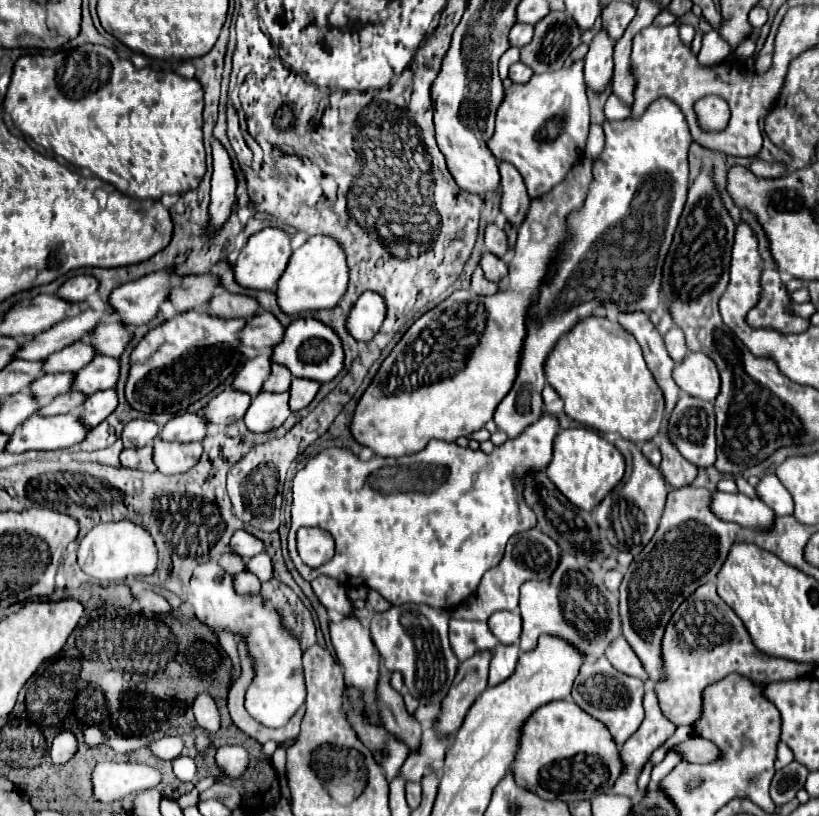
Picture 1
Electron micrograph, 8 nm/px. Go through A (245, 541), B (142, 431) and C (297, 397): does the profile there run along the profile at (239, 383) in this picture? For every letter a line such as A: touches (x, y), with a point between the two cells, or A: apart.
A: apart
B: apart
C: apart

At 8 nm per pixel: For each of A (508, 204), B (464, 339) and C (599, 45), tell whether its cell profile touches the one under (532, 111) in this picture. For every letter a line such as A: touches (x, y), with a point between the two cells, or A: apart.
A: touches (520, 174)
B: touches (559, 182)
C: touches (583, 73)

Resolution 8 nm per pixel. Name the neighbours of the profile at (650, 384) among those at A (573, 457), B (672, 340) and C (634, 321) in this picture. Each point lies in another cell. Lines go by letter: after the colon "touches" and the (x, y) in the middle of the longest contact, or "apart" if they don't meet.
A: touches (595, 430)
B: apart
C: touches (645, 363)

